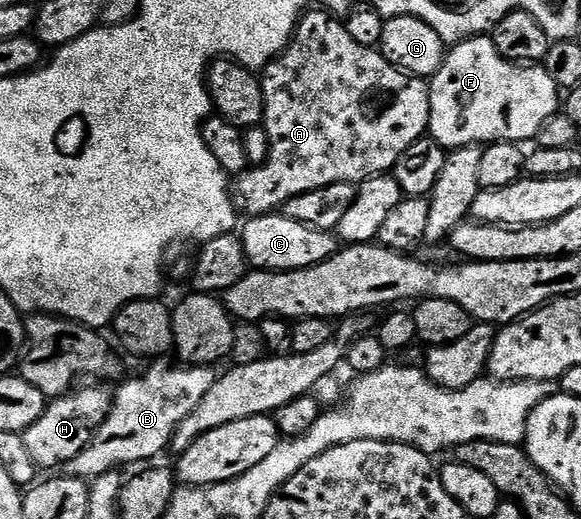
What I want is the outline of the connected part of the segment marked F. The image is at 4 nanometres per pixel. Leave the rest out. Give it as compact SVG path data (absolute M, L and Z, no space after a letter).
M490 36L469 37L465 41L452 44L446 50L443 62L435 76L430 78L429 95L429 136L442 149L460 149L466 145L482 146L492 141L530 142L541 131L545 119L549 119L561 109L561 90L539 63L516 63L506 61L497 51Z

